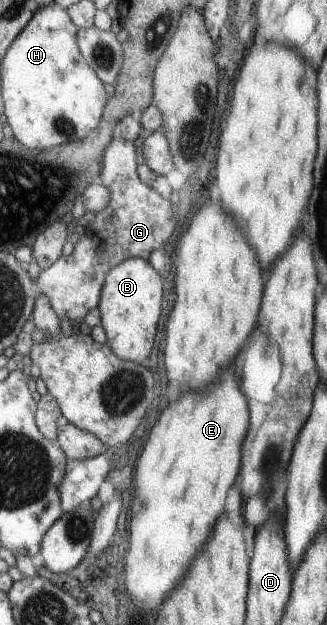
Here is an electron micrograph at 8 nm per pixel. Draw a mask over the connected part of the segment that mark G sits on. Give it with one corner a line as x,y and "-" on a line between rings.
121,136
114,137
110,148
106,150
103,170
99,176
99,182
105,184
111,192
109,206
98,212
84,228
71,255
61,255
55,264
42,270
36,278
39,292
49,298
51,308
59,316
59,322
68,318
77,327
93,308
98,307
103,284
114,266
133,257
149,261
151,252
163,247
171,238
177,226
171,200
143,184
138,175
140,163
140,154
135,150
133,142
123,140

